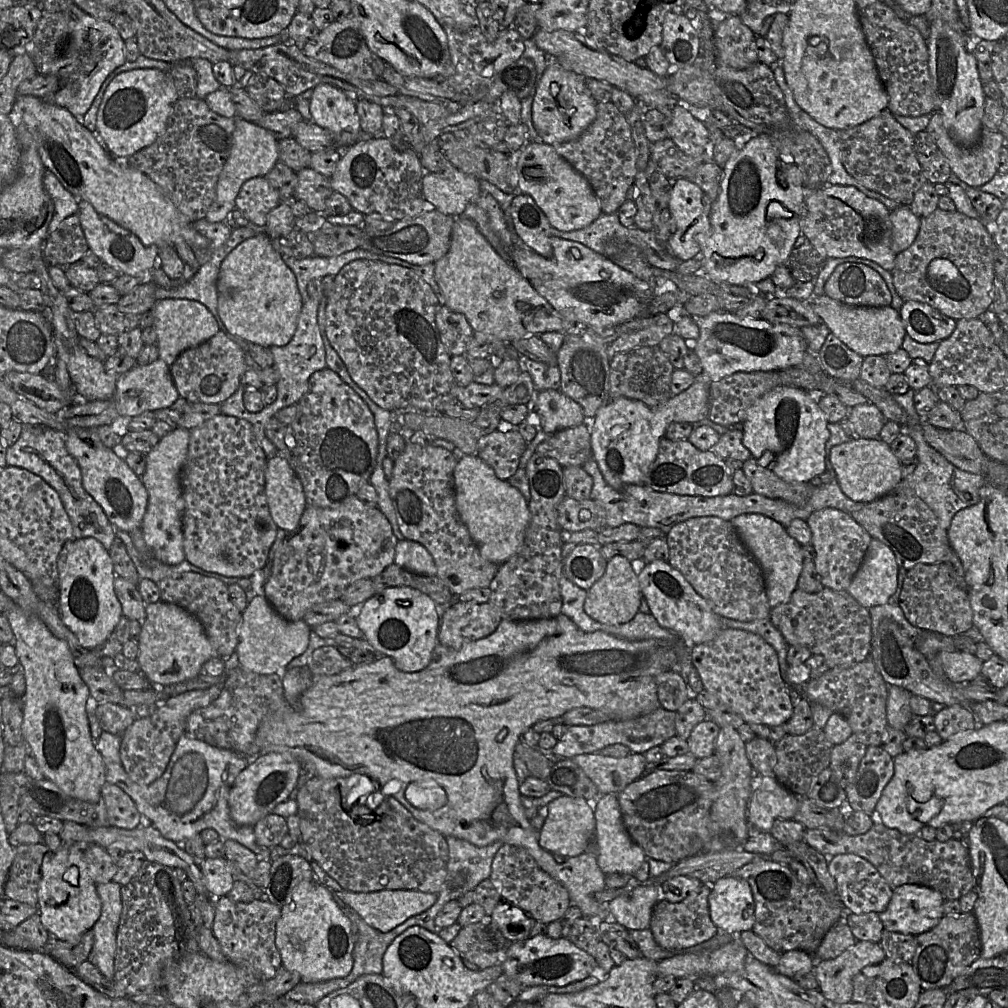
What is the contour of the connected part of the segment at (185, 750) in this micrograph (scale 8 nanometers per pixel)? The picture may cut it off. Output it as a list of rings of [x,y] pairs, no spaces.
[[[103,731],[95,741],[101,754],[106,782],[121,788],[134,801],[144,820],[168,840],[183,844],[204,829],[214,829],[221,840],[234,840],[254,852],[259,861],[271,860],[270,848],[256,843],[253,826],[239,826],[231,819],[228,796],[239,773],[249,763],[248,757],[234,751],[211,746],[182,735],[166,770],[150,785],[135,783],[126,773],[120,758],[122,737]]]

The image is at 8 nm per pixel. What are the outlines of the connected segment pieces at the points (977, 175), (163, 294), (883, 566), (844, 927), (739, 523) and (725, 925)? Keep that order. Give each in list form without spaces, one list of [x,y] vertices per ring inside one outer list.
[[[933,112],[925,131],[933,137],[935,143],[946,157],[952,173],[970,187],[980,187],[989,182],[998,173],[1000,149],[1004,145],[1006,146],[1006,140],[1000,131],[990,131],[982,127],[978,142],[971,147],[965,147],[950,136],[944,127],[943,118],[939,112]]]
[[[234,227],[230,237],[218,248],[210,259],[201,265],[193,277],[184,284],[173,288],[157,287],[155,297],[161,299],[195,300],[208,308],[216,319],[219,329],[223,330],[223,321],[218,313],[217,281],[221,264],[226,256],[240,243],[257,235],[258,228]]]
[[[871,538],[861,567],[847,592],[863,607],[885,604],[897,589],[899,566],[892,550]]]
[[[843,915],[827,932],[812,956],[815,961],[834,959],[846,949],[852,947],[856,942],[857,940],[846,922],[846,917]]]
[[[742,514],[730,522],[762,570],[770,607],[788,602],[792,592],[797,589],[803,567],[801,544],[787,533],[783,525],[762,514]]]
[[[731,875],[712,884],[708,897],[710,918],[719,930],[739,935],[755,924],[755,902],[749,883]]]

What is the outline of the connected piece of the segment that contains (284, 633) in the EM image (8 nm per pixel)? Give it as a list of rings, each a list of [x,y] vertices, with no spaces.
[[[256,596],[242,612],[235,650],[239,665],[258,674],[279,674],[282,677],[288,663],[307,650],[311,630],[303,619],[288,621],[277,613],[265,596]]]

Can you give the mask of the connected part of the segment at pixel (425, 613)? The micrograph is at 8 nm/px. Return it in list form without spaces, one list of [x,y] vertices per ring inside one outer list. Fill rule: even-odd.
[[[389,587],[367,599],[354,612],[364,638],[381,654],[392,658],[403,672],[417,672],[431,662],[438,644],[440,607],[427,594],[410,587]]]

